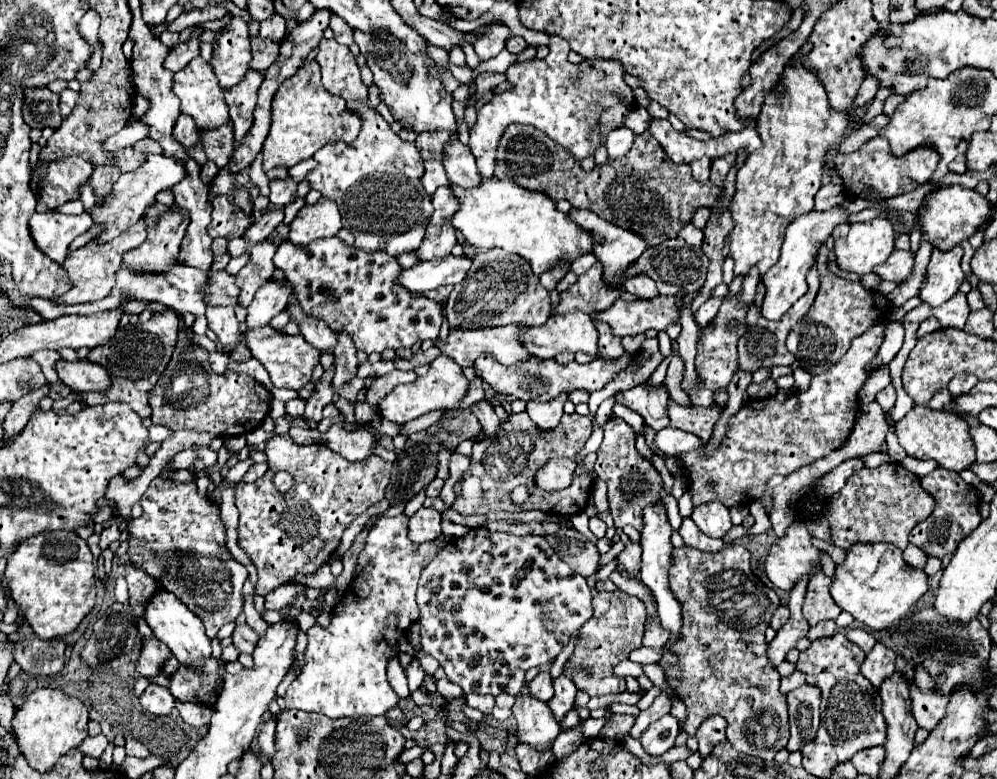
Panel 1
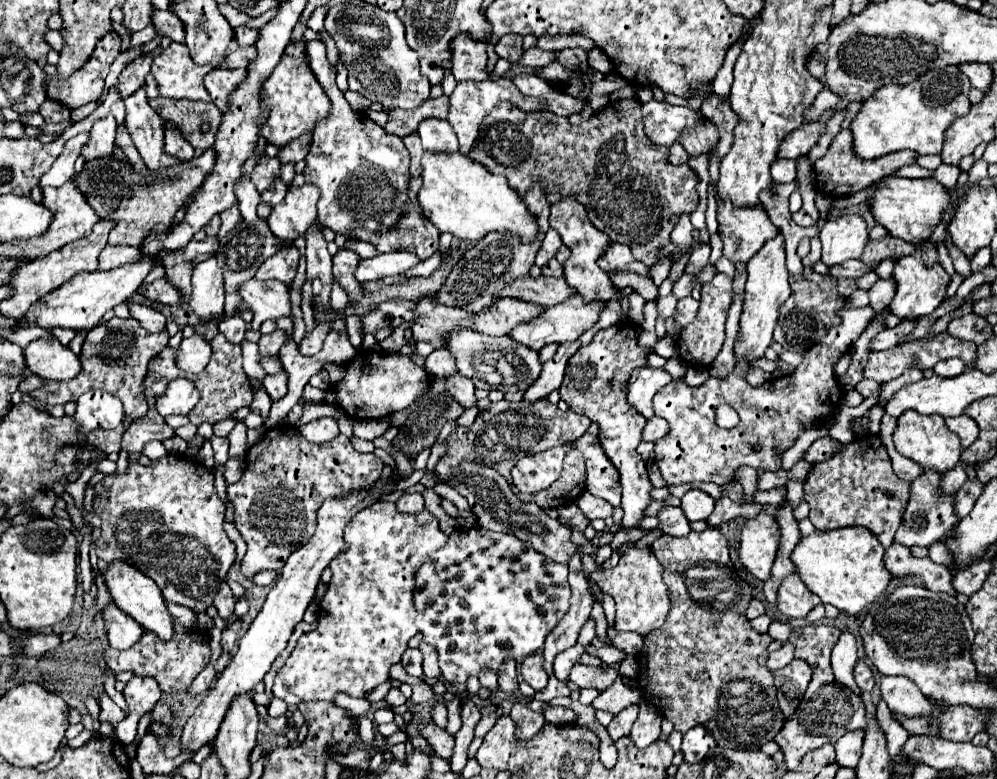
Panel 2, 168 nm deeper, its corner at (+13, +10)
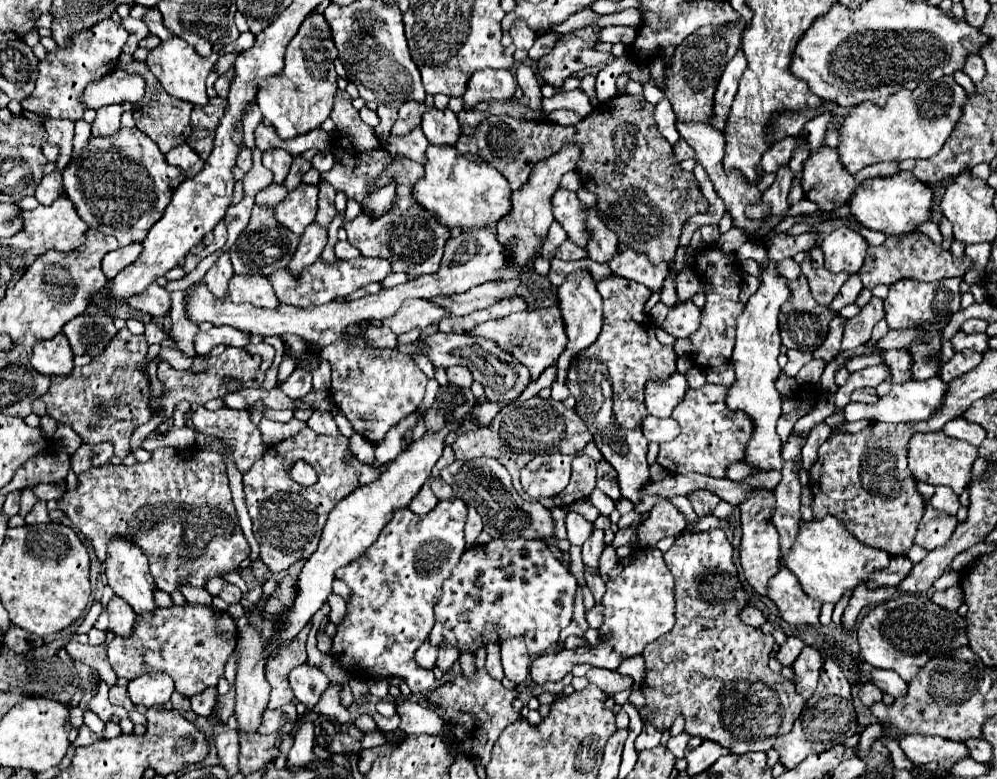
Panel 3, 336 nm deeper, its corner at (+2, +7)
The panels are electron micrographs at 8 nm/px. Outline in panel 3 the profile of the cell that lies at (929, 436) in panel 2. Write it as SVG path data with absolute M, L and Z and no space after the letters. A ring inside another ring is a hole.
M943 431L917 433L907 443L907 457L909 457L909 469L917 481L925 481L931 485L947 485L957 495L961 495L971 479L971 465L977 459L977 447L969 445L967 441L947 437Z

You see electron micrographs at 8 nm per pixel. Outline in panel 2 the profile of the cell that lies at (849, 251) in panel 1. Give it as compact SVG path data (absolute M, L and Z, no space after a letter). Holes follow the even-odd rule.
M844 214L828 220L820 230L822 262L826 266L842 264L844 260L858 258L868 242L866 222L858 214Z

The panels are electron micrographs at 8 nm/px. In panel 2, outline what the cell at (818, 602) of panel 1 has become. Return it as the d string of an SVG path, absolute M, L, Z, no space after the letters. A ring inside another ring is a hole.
M790 574L778 586L778 610L788 618L806 618L806 614L820 602L808 588L800 584L800 576Z

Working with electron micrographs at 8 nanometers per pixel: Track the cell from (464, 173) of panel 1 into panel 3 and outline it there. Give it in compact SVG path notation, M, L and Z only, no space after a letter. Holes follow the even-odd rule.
M451 109L427 111L423 115L421 129L427 135L431 145L451 145L453 147L461 135L457 115Z

